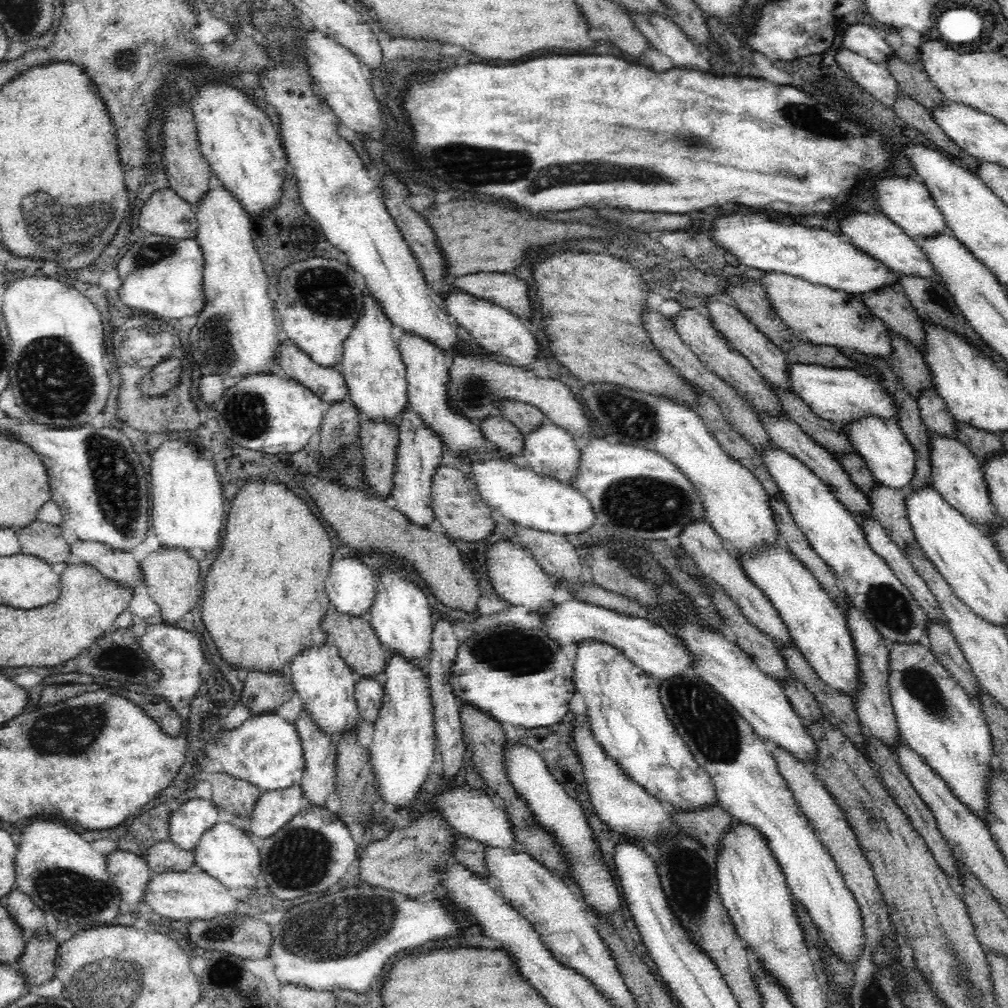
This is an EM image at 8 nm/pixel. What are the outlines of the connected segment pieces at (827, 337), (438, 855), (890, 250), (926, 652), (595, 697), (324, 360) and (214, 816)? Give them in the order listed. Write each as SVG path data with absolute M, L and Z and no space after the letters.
M765 272L759 282L765 287L771 305L796 335L802 335L802 339L808 339L810 344L834 346L849 353L862 353L868 358L888 361L894 356L892 330L870 312L860 296L818 286L803 278Z
M426 814L416 817L416 820L408 828L396 829L390 832L383 840L376 840L360 851L360 862L358 870L358 880L363 885L372 886L375 889L392 890L411 899L422 899L432 896L437 889L438 877L434 868L439 863L446 862L449 857L453 859L452 840L455 832L446 825L439 814Z
M862 210L862 213L850 213L840 219L839 224L841 235L851 244L858 247L858 250L879 260L894 272L911 277L926 278L931 281L941 280L941 275L937 274L933 262L930 262L929 255L925 253L925 250L922 250L921 245L882 212L872 214L864 213Z
M890 643L889 691L901 737L924 763L942 778L950 792L962 802L972 814L983 822L990 822L989 786L999 768L986 717L978 701L971 699L960 683L946 670L928 647L922 645L900 645Z
M584 638L576 644L575 690L584 695L589 727L607 754L618 761L622 770L634 782L660 801L671 803L676 809L694 811L698 806L717 802L710 775L697 763L685 739L677 733L677 727L666 714L665 706L660 700L659 684L650 678L647 671L636 666L622 650L609 642L602 642L600 638Z
M308 258L304 262L294 262L282 270L278 292L276 308L281 314L282 329L288 339L318 365L334 367L343 358L346 338L354 322L358 322L359 311L362 310L362 286L355 270L348 263L329 258Z
M194 797L169 816L169 840L180 849L194 851L204 833L218 823L218 810L212 801Z

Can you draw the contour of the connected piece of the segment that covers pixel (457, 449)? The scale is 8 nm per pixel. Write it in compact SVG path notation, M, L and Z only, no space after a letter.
M404 331L404 334L400 336L400 353L402 359L404 359L404 365L406 366L407 375L407 389L408 399L410 407L414 408L414 411L418 412L428 422L429 426L432 426L437 433L441 435L441 439L444 442L444 446L447 445L449 450L456 455L466 454L470 451L486 451L490 450L490 443L487 438L482 434L480 425L466 420L466 417L462 415L456 415L454 410L447 403L447 381L449 378L448 366L444 362L446 358L446 351L442 347L438 347L438 344L432 343L430 339L426 339L425 335L418 335L412 331Z

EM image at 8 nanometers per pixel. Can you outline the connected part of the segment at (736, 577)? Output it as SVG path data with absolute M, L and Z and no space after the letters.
M706 520L694 521L693 524L685 526L685 529L679 534L677 540L687 554L693 558L698 570L708 578L716 581L725 593L734 601L734 605L740 609L744 618L760 629L764 634L774 639L779 646L786 649L793 649L794 639L783 621L782 616L776 611L773 602L764 594L764 591L755 582L750 580L745 573L739 558L738 551L732 549L714 530L714 527Z

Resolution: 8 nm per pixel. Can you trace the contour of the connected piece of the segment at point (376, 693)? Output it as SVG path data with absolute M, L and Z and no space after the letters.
M362 676L354 686L358 712L366 721L373 723L378 716L383 689L374 676Z

